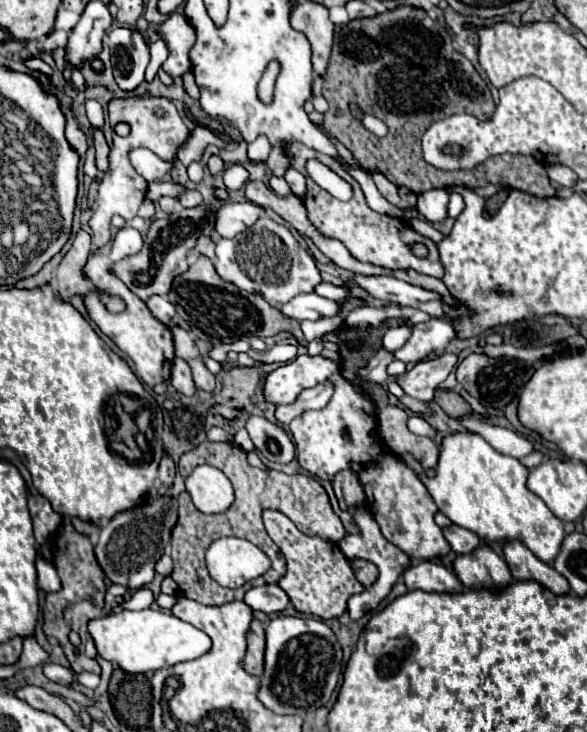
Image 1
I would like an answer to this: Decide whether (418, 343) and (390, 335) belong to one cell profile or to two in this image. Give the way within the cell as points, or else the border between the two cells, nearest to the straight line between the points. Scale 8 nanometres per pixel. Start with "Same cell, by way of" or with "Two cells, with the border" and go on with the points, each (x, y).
Two cells, with the border (391, 352), (401, 349), (409, 341), (411, 333), (410, 327)

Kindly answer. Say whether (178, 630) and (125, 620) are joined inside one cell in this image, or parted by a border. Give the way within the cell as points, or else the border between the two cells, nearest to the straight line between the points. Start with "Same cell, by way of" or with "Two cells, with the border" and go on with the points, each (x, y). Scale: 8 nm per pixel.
Same cell, by way of (151, 627)

